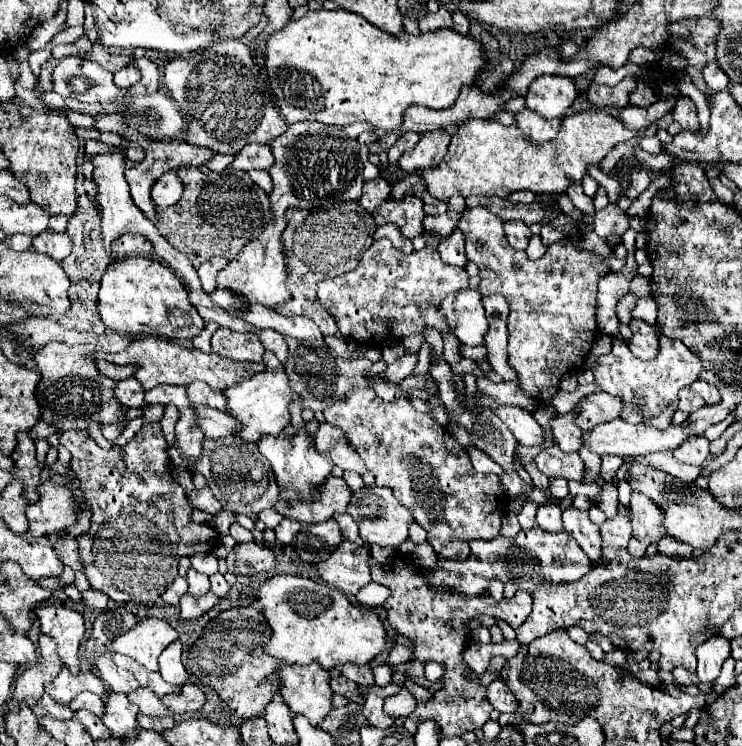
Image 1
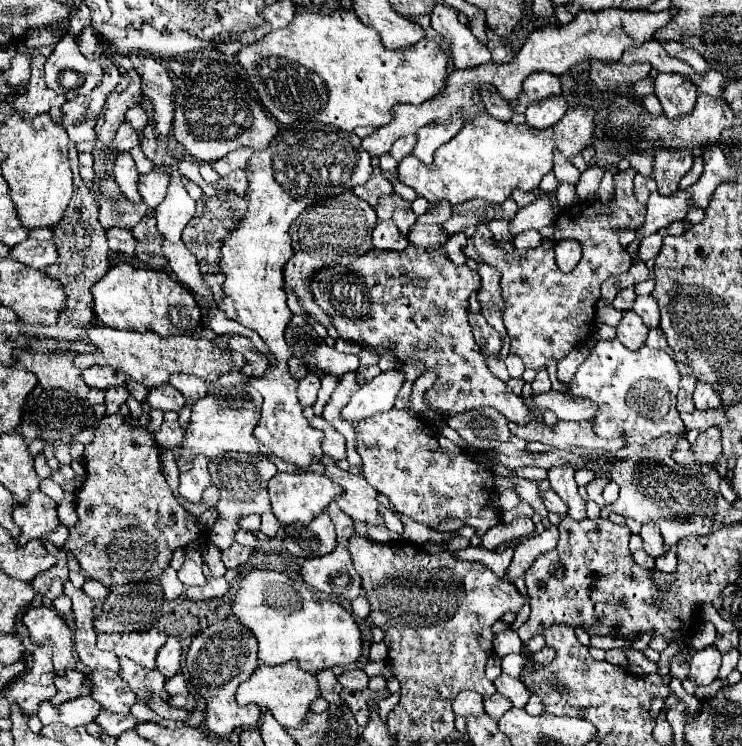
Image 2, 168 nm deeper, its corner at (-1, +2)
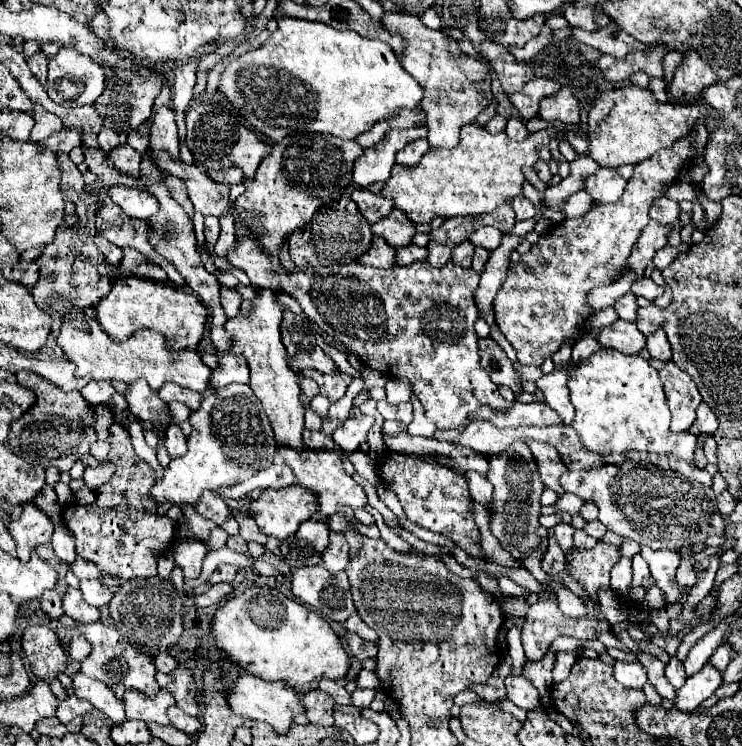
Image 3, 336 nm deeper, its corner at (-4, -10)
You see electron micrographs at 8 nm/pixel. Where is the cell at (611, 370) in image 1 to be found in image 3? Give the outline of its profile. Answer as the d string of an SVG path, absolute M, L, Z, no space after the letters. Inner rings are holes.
M600 348L588 360L570 368L568 374L570 374L568 378L570 402L576 410L572 428L578 432L582 444L588 450L598 454L612 454L612 452L620 454L628 450L640 450L640 452L672 454L690 462L690 456L694 454L694 436L688 436L688 432L676 434L670 430L670 410L666 408L666 394L662 392L662 382L658 378L658 372L650 368L648 360L644 360L638 354L628 356L618 350Z

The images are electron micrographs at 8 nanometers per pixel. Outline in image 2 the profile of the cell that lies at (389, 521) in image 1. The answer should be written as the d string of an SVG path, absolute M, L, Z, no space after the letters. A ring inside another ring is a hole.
M331 458L323 460L323 464L325 464L325 476L335 480L345 490L345 494L337 500L339 508L353 520L361 520L373 526L385 526L383 516L381 516L379 490L375 490L365 480L365 476L343 472Z

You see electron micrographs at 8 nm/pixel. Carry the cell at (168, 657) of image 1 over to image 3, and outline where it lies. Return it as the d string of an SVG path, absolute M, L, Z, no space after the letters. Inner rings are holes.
M162 652L154 656L154 666L156 666L156 682L160 688L166 688L166 684L170 684L170 672L176 668L176 658Z

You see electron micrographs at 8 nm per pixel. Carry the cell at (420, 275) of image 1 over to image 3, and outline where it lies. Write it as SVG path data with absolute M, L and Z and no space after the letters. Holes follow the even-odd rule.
M236 238L236 244L226 256L232 268L246 272L250 284L258 290L270 288L272 292L288 292L294 296L308 318L312 318L322 332L330 338L340 340L348 352L354 352L366 366L378 370L386 376L408 378L414 396L422 402L426 416L436 422L440 430L464 428L470 422L470 412L480 408L480 404L490 404L490 408L506 410L510 404L500 396L498 386L490 382L488 372L478 364L478 336L474 332L474 322L478 320L478 308L474 304L474 288L478 286L478 272L472 268L460 268L448 262L442 268L430 268L430 264L414 262L410 266L392 268L372 268L358 262L338 264L338 266L314 266L298 268L290 272L282 266L272 268L270 256L262 252L258 238Z

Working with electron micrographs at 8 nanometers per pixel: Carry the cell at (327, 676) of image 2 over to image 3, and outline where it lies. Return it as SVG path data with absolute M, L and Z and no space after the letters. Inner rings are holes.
M314 690L308 694L300 694L300 702L306 710L310 724L331 726L334 724L334 700L332 696L324 694L322 690Z

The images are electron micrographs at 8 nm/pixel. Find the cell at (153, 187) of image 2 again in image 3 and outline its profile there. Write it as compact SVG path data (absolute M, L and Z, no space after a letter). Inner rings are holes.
M114 186L114 188L108 188L108 196L130 218L146 220L148 216L158 212L158 200L154 200L154 196L150 196L150 194L142 192L142 190Z

